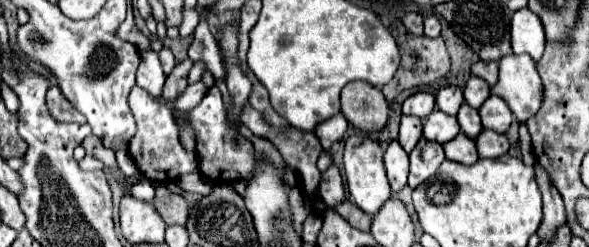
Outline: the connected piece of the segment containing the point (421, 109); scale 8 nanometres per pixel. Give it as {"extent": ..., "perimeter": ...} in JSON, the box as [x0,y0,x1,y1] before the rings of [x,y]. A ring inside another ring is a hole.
{"extent":[402,92,434,120],"perimeter":[[[416,92],[416,94],[408,96],[402,104],[402,114],[418,116],[422,120],[426,116],[430,116],[432,110],[434,110],[434,96],[430,92]]]}

